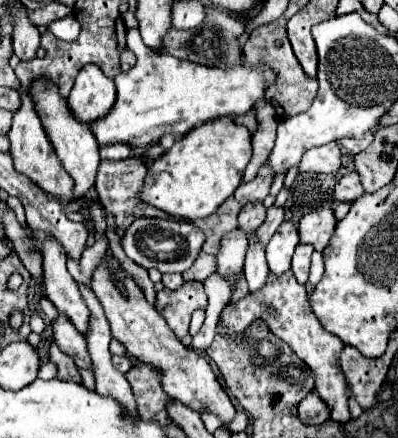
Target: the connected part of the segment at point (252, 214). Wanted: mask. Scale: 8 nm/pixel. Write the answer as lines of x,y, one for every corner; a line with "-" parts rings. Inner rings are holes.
254,204
254,208
244,208
238,216
238,228
242,232
256,232
258,226
266,218
266,208
262,204

